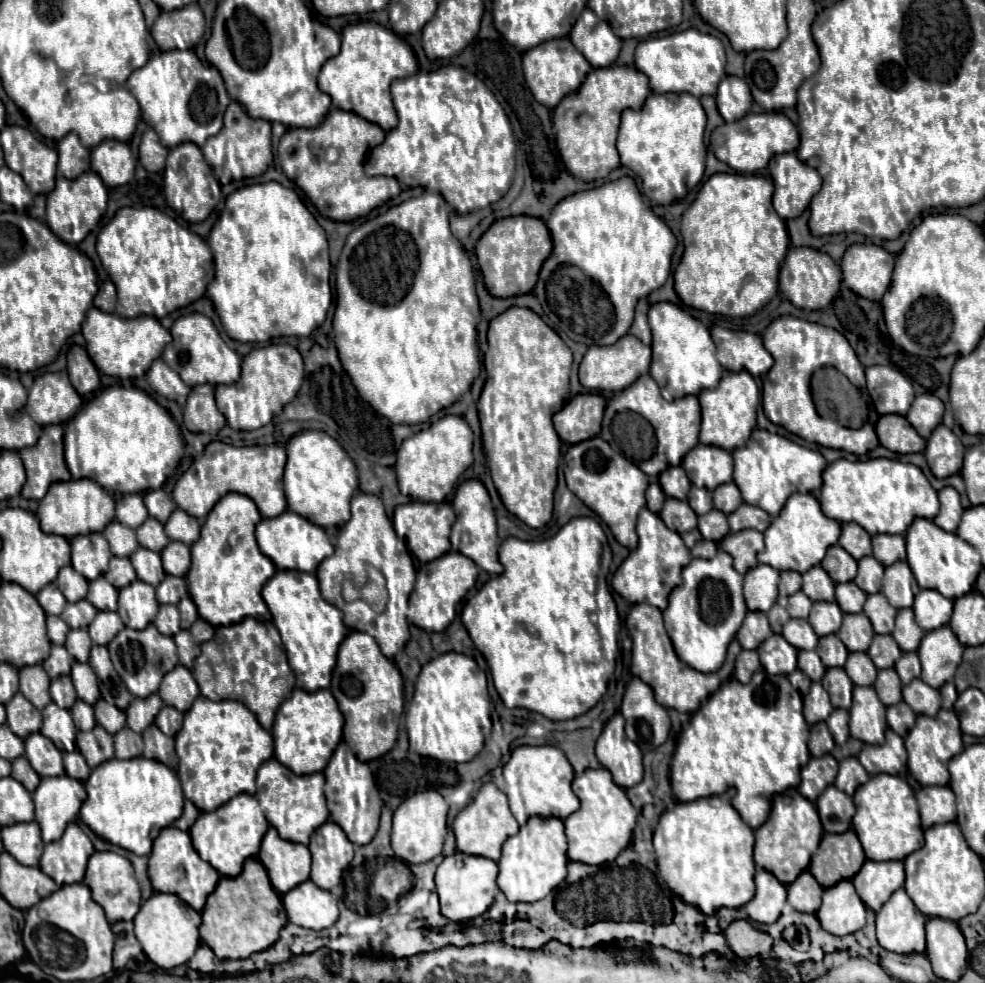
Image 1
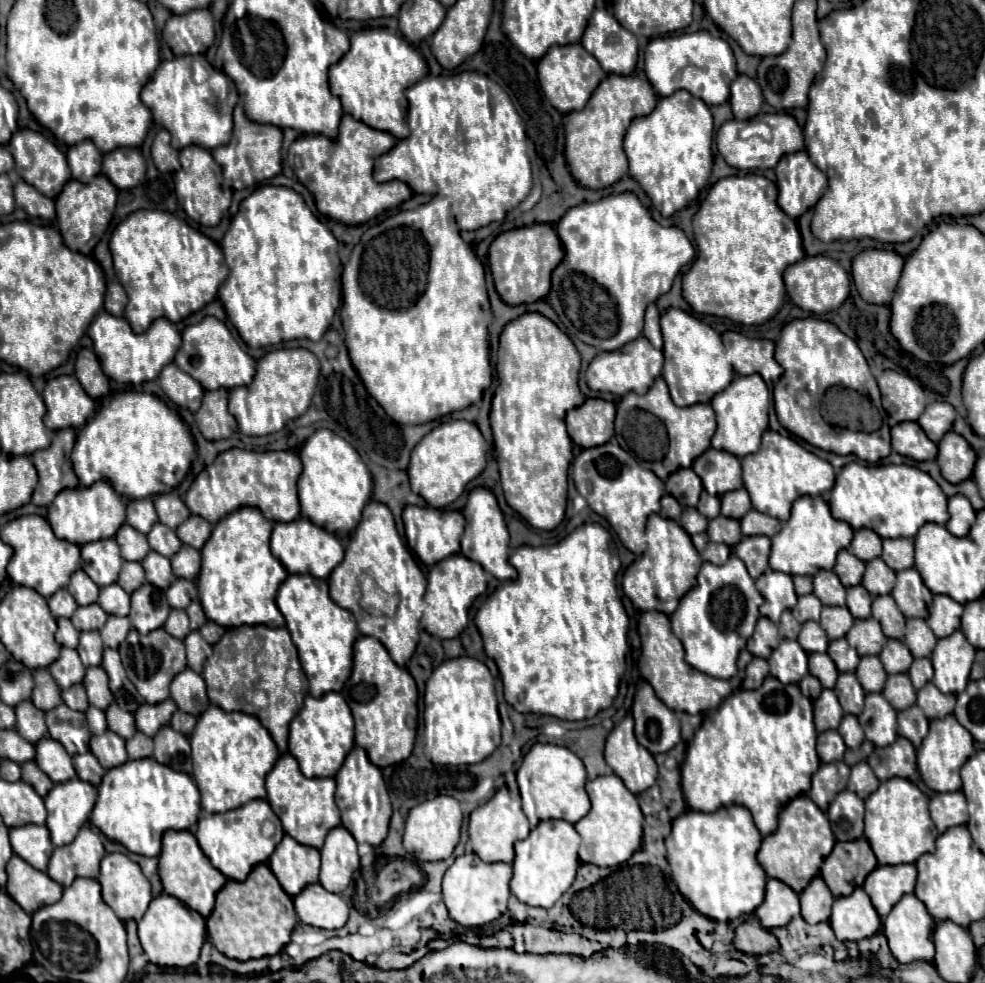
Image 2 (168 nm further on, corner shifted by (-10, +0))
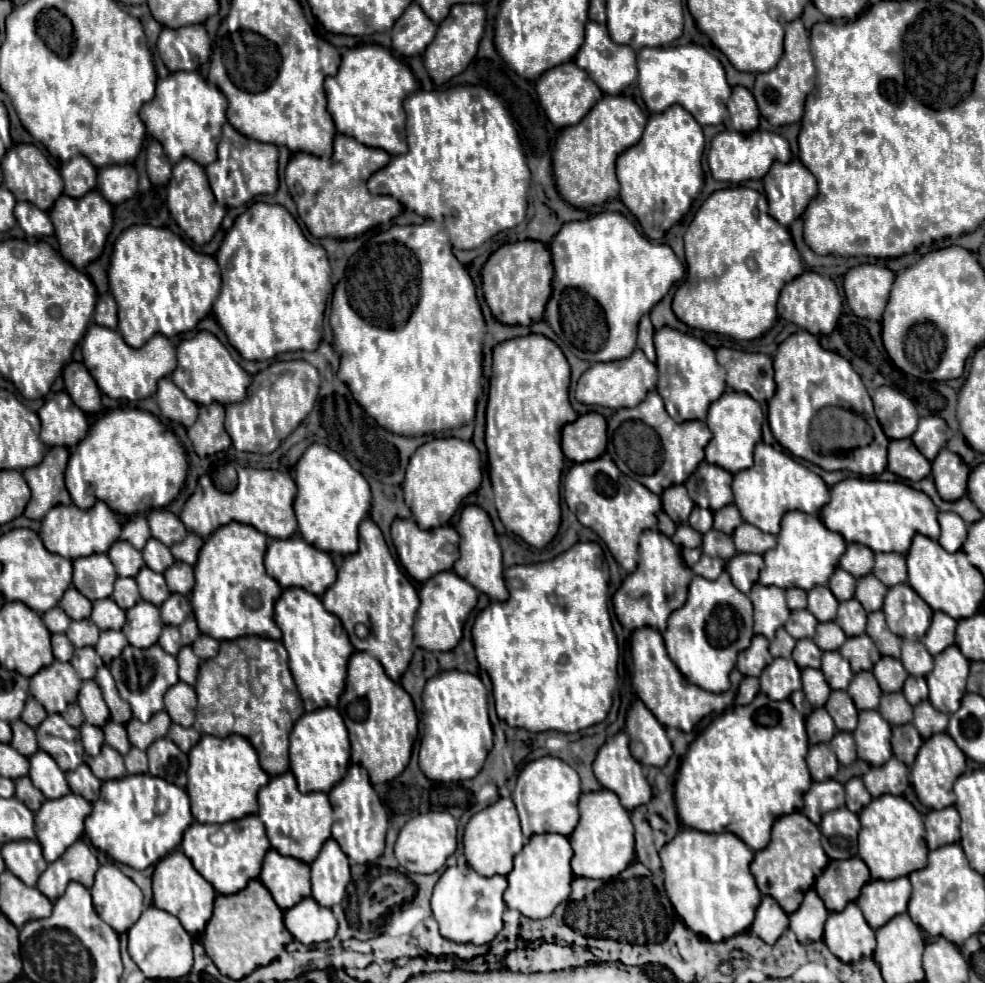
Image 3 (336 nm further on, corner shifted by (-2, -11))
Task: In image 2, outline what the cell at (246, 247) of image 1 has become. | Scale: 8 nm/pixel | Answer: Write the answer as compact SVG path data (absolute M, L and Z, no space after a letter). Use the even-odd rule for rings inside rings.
M258 187L240 203L220 247L230 267L230 277L220 287L218 299L224 303L232 325L246 345L268 347L290 339L322 339L340 305L338 241L332 231L314 217L300 193L288 187Z

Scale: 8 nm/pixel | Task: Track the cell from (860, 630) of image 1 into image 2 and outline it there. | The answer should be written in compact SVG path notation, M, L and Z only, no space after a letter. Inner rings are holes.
M872 617L860 621L856 619L852 629L846 633L848 643L860 653L860 657L864 655L878 655L880 649L886 645L886 637L880 629L880 623Z

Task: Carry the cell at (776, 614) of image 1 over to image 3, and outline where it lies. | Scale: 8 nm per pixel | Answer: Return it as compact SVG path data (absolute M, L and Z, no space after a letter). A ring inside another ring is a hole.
M780 628L778 632L776 632L776 638L770 642L770 654L776 658L776 656L792 656L792 650L794 650L794 646L796 646L796 640L784 630L784 628Z

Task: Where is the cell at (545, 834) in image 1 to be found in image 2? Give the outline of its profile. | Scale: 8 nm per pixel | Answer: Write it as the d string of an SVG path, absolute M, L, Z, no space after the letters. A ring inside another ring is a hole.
M540 821L526 839L514 843L516 859L512 863L514 877L510 881L510 891L530 907L552 907L562 893L566 893L576 877L576 869L580 867L578 859L580 835L574 825L568 821Z

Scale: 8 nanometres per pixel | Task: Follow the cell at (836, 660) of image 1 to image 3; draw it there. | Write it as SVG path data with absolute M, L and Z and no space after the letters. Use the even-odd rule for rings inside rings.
M824 652L820 670L824 672L824 678L828 680L832 690L846 690L854 676L850 664L838 652Z

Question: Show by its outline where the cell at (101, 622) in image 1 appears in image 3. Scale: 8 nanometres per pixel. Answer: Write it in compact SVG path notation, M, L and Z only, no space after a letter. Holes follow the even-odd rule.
M106 630L100 632L100 640L94 646L98 656L104 660L104 664L108 666L116 656L120 656L120 652L124 650L124 646L128 646L128 640L122 632L114 632L114 630Z

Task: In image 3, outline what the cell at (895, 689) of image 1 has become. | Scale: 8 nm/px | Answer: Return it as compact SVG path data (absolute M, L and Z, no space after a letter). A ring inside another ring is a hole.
M902 692L882 694L878 712L884 716L884 720L890 726L900 726L900 724L910 724L912 722L912 706L908 704L908 700L904 700Z

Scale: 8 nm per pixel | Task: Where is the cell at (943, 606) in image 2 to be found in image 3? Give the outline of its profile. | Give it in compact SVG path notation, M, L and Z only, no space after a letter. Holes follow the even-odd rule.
M934 612L930 630L928 630L928 634L924 636L922 642L928 648L928 652L932 656L936 656L944 648L948 648L948 646L954 644L954 630L956 630L956 620L954 618L950 618L944 612Z

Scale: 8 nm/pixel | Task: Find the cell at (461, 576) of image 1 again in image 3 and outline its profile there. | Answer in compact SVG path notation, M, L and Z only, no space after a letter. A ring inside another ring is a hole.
M452 570L426 580L419 591L420 606L414 624L414 644L430 652L448 652L462 640L462 626L478 602L478 590Z

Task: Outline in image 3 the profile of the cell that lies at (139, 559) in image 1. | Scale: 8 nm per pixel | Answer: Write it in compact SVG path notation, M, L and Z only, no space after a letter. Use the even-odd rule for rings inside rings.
M144 566L134 580L136 580L138 588L140 588L142 598L148 600L150 604L160 606L170 596L170 590L166 586L164 576L158 574L158 572L152 572L148 566Z

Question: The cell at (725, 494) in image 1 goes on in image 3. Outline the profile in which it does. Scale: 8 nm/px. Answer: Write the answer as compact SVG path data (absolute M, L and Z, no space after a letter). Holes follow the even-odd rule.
M728 504L722 510L714 512L714 528L724 534L732 534L740 524L742 524L742 516L734 504Z

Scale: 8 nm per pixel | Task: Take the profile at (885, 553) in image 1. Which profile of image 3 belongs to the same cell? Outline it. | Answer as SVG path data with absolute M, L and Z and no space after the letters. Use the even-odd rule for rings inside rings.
M898 552L876 554L876 566L874 566L872 574L888 588L896 586L896 584L904 584L908 580L906 558Z

